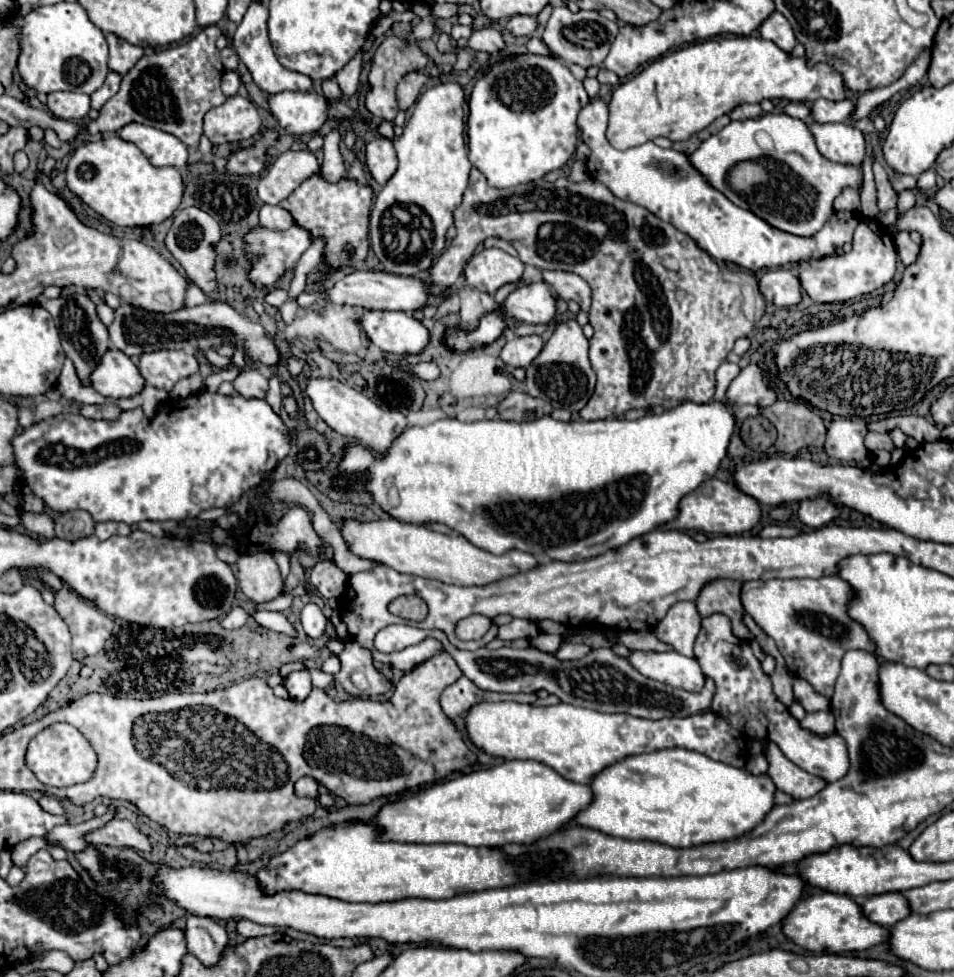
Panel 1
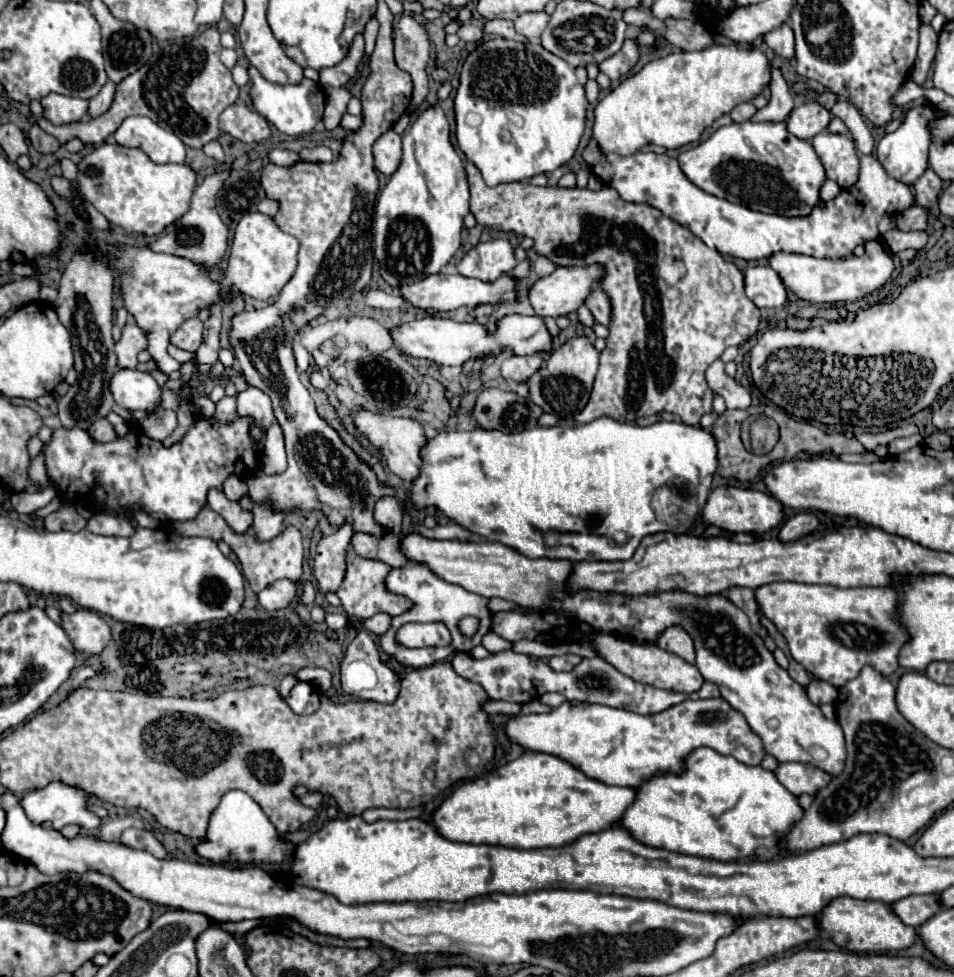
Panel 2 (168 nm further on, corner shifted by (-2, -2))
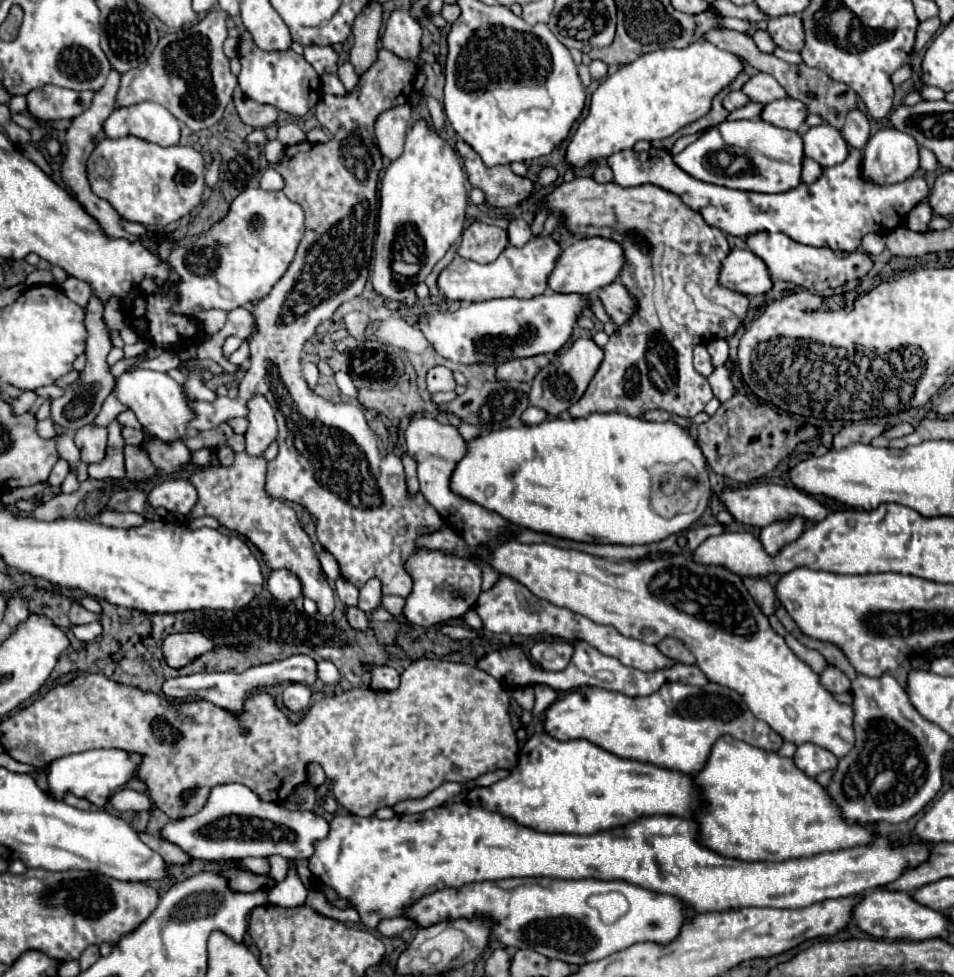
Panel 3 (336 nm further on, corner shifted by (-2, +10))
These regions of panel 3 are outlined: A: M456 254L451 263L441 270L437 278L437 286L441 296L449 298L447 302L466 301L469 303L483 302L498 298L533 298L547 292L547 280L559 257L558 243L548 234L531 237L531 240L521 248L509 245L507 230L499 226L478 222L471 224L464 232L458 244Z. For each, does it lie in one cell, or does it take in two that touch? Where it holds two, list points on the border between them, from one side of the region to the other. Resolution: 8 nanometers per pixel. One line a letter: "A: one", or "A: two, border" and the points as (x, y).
A: two, border (508, 244), (493, 261), (486, 263), (479, 263), (457, 255)

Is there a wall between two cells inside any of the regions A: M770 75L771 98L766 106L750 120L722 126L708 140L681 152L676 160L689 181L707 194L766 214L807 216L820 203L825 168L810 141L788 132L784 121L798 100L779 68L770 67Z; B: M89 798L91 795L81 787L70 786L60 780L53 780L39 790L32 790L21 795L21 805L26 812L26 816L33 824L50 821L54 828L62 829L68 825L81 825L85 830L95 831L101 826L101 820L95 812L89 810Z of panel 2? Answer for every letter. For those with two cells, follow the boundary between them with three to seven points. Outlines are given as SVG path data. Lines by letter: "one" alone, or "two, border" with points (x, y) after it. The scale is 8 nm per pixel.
A: two, border (750, 120), (767, 121), (783, 122)
B: one

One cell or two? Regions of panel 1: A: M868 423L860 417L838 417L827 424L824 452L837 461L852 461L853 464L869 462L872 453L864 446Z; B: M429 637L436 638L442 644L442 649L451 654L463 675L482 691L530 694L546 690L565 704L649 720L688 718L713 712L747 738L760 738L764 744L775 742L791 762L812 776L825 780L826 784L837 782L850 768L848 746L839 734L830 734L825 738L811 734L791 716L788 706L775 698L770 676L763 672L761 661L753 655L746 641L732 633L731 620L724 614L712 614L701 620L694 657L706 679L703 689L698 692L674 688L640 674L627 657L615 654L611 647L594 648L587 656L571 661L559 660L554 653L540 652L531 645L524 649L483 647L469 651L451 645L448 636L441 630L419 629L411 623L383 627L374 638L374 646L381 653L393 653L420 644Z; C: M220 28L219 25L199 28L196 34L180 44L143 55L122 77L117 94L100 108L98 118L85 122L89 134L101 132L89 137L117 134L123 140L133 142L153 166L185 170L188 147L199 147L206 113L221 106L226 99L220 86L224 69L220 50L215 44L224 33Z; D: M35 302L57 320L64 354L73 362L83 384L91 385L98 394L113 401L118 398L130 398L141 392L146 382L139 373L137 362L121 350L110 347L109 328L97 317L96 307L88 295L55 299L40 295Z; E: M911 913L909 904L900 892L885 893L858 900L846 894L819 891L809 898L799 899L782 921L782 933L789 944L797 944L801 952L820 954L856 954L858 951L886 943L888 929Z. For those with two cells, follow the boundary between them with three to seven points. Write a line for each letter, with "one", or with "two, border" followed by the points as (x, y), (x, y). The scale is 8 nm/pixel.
A: one
B: two, border (706, 677), (712, 681), (715, 687), (711, 700), (712, 711)
C: two, border (117, 133), (127, 123), (136, 121), (172, 133), (187, 147)
D: two, border (110, 348), (99, 358), (94, 368), (88, 374), (87, 378), (90, 384)
E: two, border (857, 900), (861, 912), (868, 919), (887, 929)

